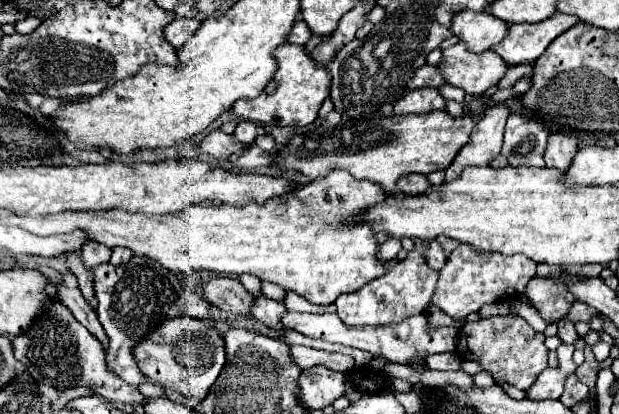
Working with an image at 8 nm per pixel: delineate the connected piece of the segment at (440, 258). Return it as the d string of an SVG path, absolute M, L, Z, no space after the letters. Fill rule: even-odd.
M436 240L430 242L430 246L426 246L424 260L426 260L426 264L428 264L430 268L434 268L434 270L440 270L440 268L446 264L446 254L444 254L444 250L440 248L440 244L438 244Z

